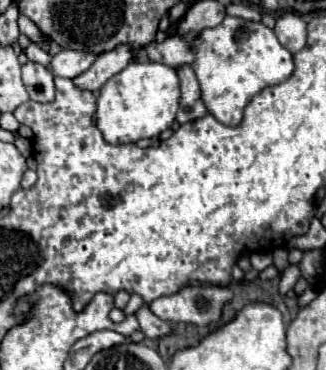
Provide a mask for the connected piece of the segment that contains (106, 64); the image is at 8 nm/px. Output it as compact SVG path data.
M121 45L109 53L97 55L95 63L85 73L77 75L73 79L73 83L75 83L75 87L85 89L85 91L97 91L103 87L103 83L107 79L111 79L113 75L123 71L131 61L133 61L131 49L127 45Z

